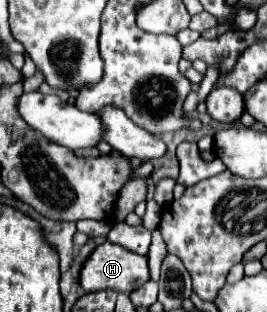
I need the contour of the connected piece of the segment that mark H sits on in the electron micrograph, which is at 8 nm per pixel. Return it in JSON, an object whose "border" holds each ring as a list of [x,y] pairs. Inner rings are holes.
{"border":[[[104,242],[100,244],[90,258],[84,262],[82,272],[80,272],[80,284],[86,292],[98,292],[98,290],[116,290],[130,294],[136,288],[144,286],[150,280],[150,268],[148,268],[148,256],[140,256],[136,252],[126,250],[120,244]]]}

